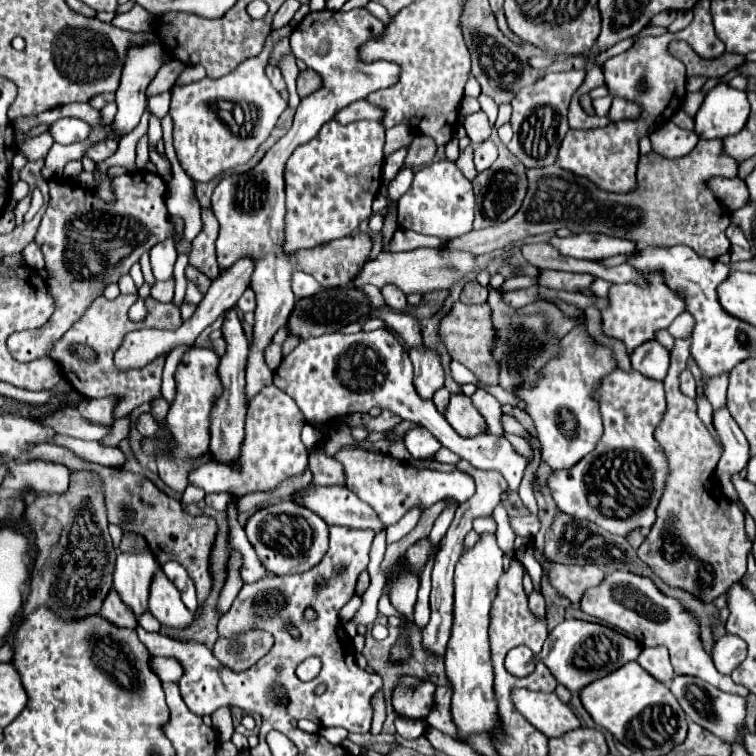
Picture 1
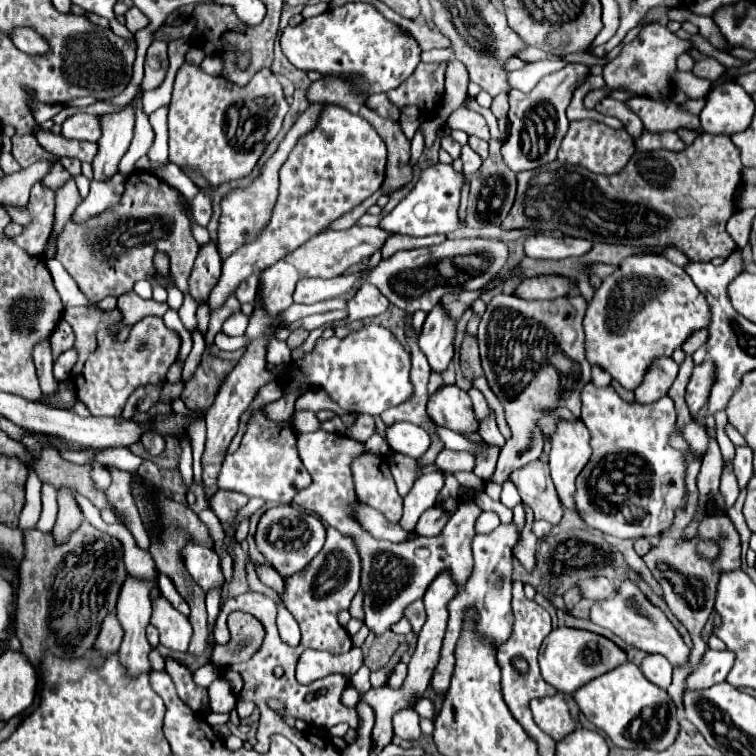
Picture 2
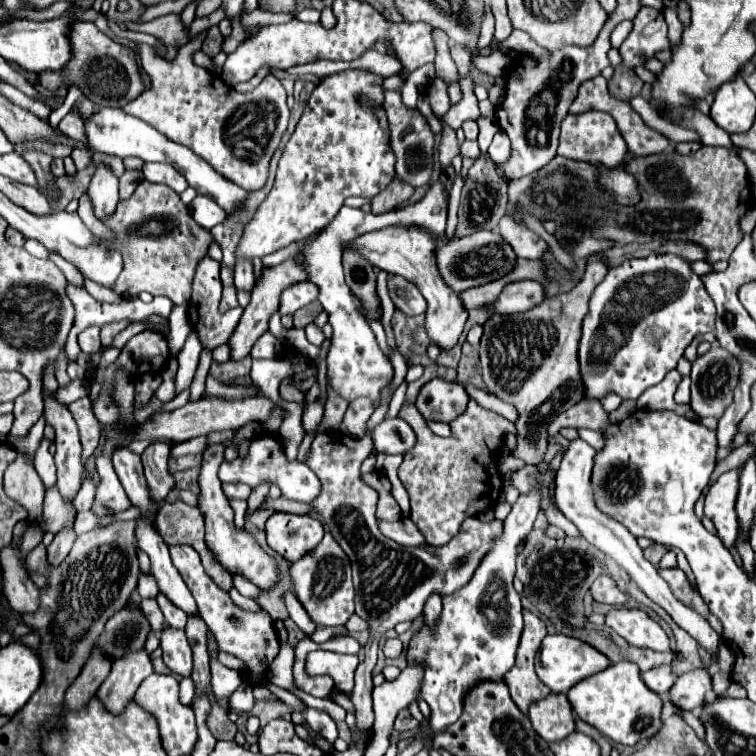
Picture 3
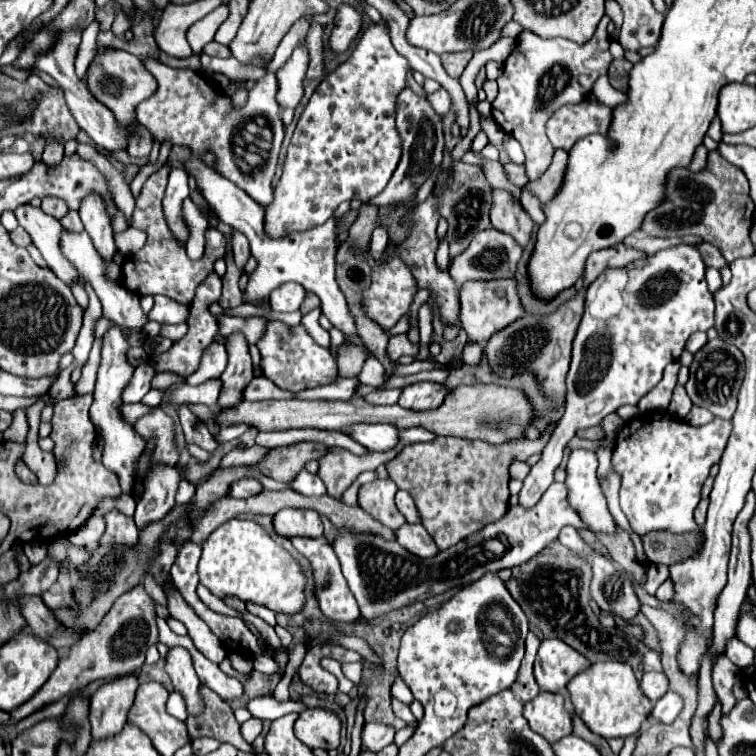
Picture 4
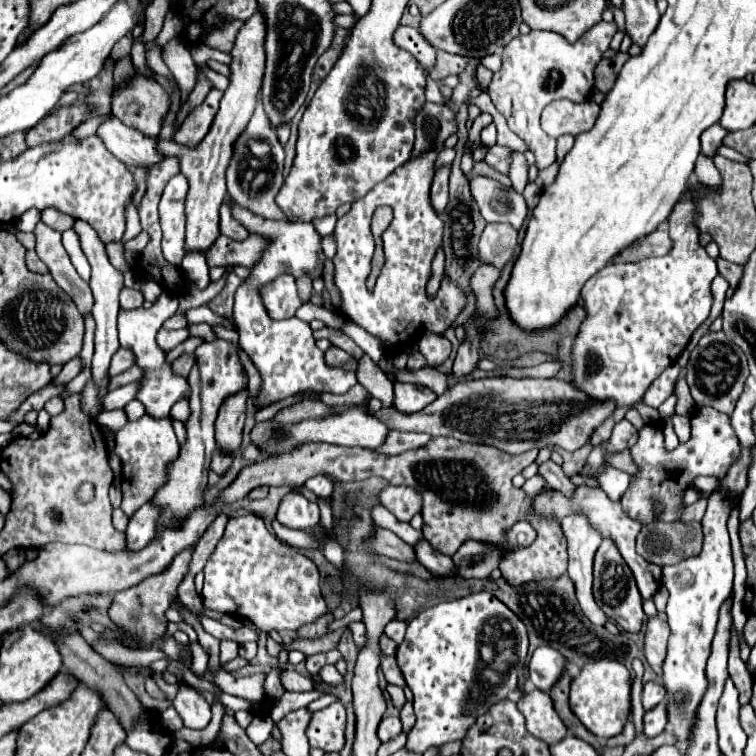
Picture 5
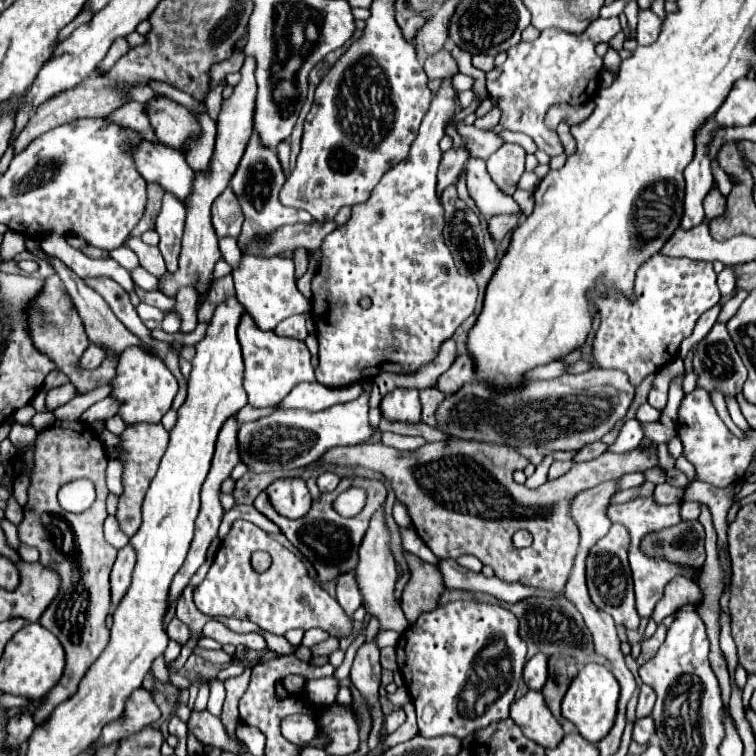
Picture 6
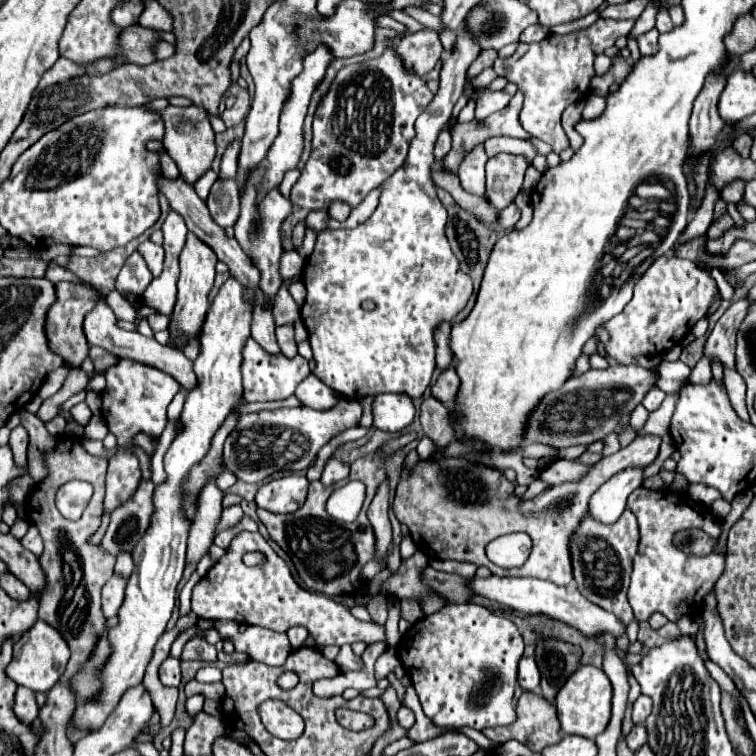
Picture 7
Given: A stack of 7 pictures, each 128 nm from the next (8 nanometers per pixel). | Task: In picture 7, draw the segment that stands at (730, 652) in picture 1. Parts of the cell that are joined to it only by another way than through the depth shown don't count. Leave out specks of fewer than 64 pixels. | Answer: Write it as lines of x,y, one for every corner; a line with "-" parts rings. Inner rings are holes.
634,726
632,730
630,730
630,734
626,736
626,744
628,744
628,748
632,748
634,752
638,750
638,748
642,748
644,744
646,744
646,728
644,726

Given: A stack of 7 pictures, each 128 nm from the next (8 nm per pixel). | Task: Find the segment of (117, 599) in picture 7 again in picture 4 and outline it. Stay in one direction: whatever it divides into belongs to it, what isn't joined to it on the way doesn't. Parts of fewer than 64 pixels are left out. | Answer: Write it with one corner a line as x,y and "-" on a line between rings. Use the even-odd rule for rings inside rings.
156,468
152,476
148,476
148,488
140,502
136,504
134,522
138,532
142,532
148,524
162,520
176,504
174,494
178,488
180,476
176,468

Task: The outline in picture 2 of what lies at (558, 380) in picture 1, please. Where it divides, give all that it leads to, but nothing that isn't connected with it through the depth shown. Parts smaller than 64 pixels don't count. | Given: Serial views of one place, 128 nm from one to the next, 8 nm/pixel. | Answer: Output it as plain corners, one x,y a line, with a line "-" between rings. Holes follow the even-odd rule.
562,420
558,430
552,434
552,450
550,450
550,470
552,480
558,492
558,498
564,508
578,514
574,504
576,478
590,460
590,434
582,420
576,424

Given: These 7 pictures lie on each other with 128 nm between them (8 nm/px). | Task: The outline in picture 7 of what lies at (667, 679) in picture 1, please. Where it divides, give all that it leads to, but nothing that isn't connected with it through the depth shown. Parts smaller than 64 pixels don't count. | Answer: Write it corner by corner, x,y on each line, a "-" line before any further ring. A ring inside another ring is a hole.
640,696
632,708
632,722
644,724
646,718
650,716
650,712
652,712
652,700
648,700
648,696

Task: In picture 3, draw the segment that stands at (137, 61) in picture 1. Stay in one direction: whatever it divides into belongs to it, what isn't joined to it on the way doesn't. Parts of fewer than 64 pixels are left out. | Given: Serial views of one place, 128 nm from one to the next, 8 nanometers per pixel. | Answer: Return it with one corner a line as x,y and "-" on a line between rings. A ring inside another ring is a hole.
98,166
98,172
94,174
90,186
88,186
88,198
94,208
94,216
98,220
106,220
114,214
118,204
118,178
112,174
108,166

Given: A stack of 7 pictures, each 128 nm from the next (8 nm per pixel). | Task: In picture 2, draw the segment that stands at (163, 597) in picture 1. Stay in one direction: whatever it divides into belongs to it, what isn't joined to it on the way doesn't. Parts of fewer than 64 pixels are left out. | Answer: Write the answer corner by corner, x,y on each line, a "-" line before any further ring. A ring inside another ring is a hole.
166,598
154,600
154,612
152,612
152,624
160,632
160,646
166,646
176,652
186,652
190,638
192,638
192,626
186,616
182,616

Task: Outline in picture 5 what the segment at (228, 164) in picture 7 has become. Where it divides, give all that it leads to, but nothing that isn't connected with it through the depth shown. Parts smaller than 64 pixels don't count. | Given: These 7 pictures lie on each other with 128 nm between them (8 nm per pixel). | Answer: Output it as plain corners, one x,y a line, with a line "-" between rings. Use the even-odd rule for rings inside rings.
258,12
252,20
246,20
232,50
232,76
230,86
220,100
220,110
214,118
210,132
196,148
188,148
178,142
160,140
160,150
176,156
182,162
182,174
188,178
188,194
186,194
186,252
206,252
216,238
220,236
218,228
218,210
226,196
226,168
232,158
232,148
238,136
246,130
252,112
256,108
256,96
260,92
262,76
264,76
264,22

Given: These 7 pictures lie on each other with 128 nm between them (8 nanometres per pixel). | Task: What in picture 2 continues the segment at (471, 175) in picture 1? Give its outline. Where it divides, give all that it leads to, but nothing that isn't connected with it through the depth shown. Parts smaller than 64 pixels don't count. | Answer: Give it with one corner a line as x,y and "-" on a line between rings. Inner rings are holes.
466,144
466,146
462,146
462,162
464,162
464,174
470,176
472,172
476,172
480,168
482,158

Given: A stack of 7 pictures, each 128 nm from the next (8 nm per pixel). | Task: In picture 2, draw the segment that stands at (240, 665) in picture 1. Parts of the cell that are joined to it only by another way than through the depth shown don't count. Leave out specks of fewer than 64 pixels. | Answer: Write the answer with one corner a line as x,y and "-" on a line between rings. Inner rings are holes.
232,612
228,616
228,628
232,640
224,646
216,644
212,652
212,664
218,670
232,666
236,662
246,662
264,638
264,628
254,620
254,616
244,612

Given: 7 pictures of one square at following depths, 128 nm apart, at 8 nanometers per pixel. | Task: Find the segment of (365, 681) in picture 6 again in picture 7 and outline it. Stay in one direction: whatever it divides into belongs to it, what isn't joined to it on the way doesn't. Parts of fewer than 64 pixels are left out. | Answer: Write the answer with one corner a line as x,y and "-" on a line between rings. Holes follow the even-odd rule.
340,646
340,652
338,652
338,656
336,656
334,662
340,666
342,672
360,668
360,656
356,656
350,646

